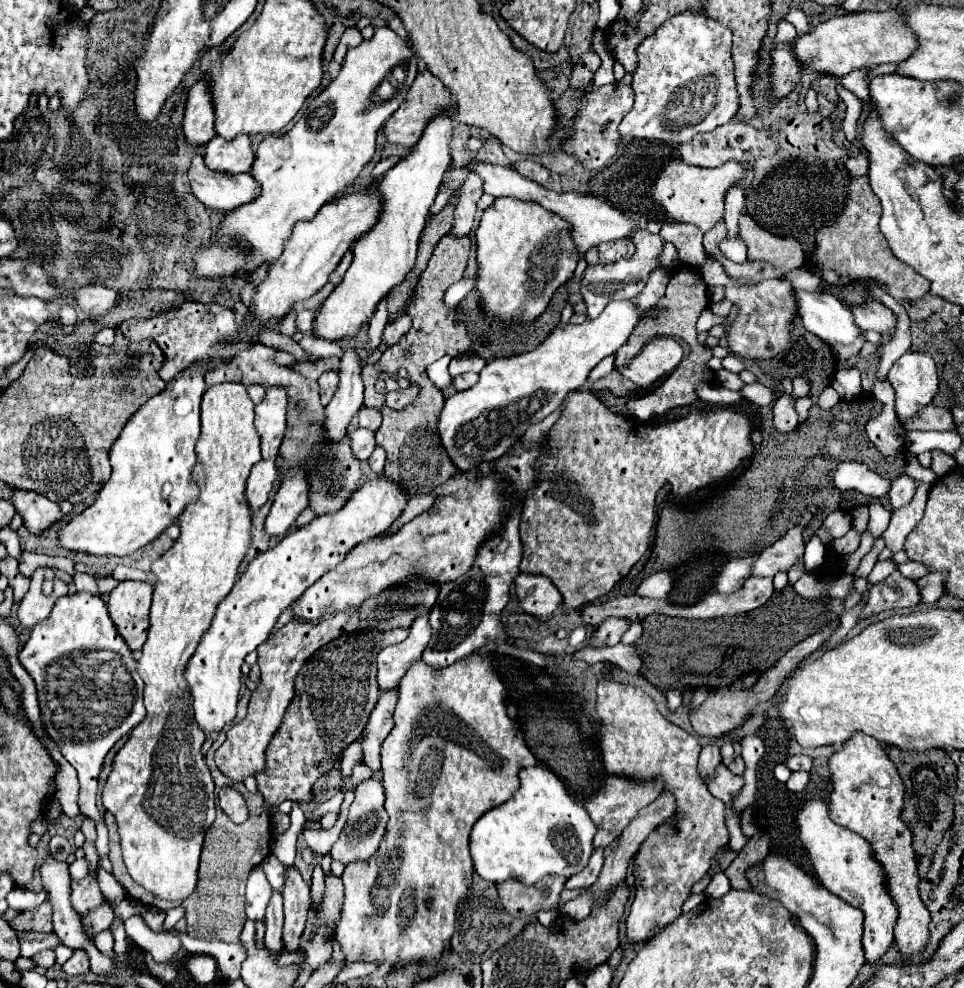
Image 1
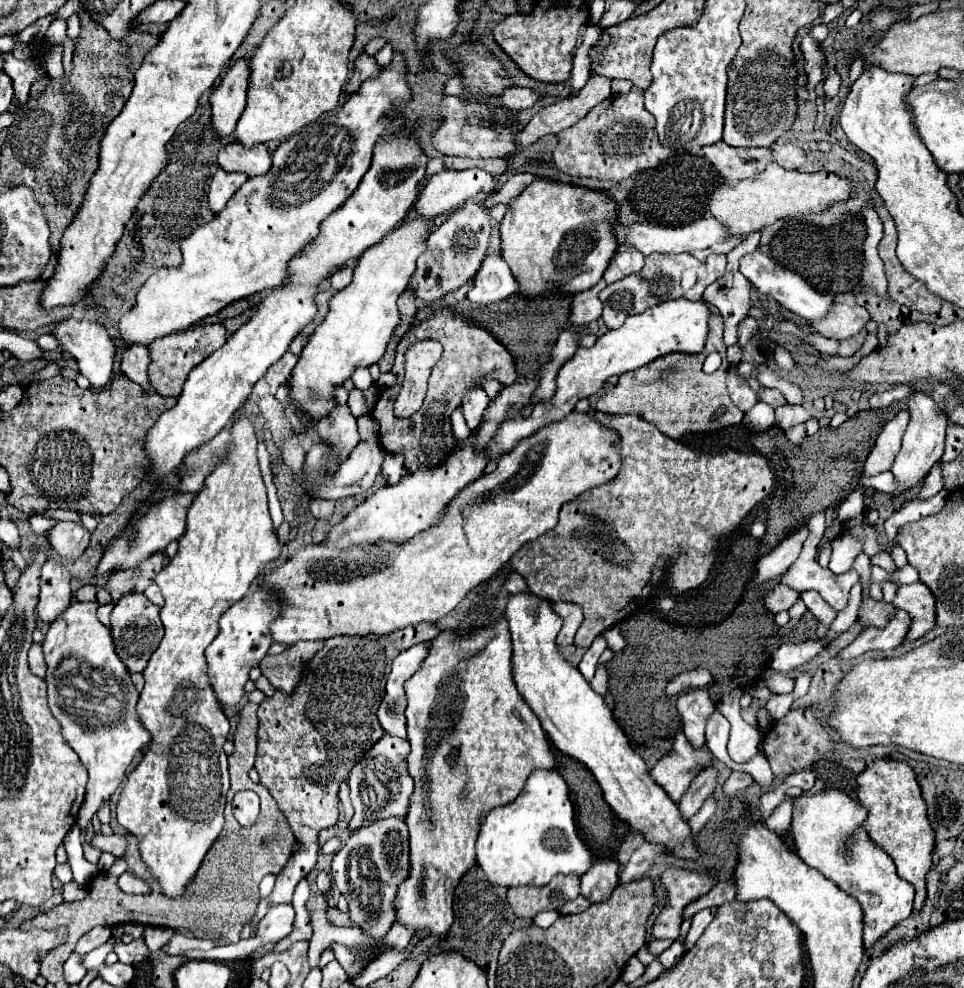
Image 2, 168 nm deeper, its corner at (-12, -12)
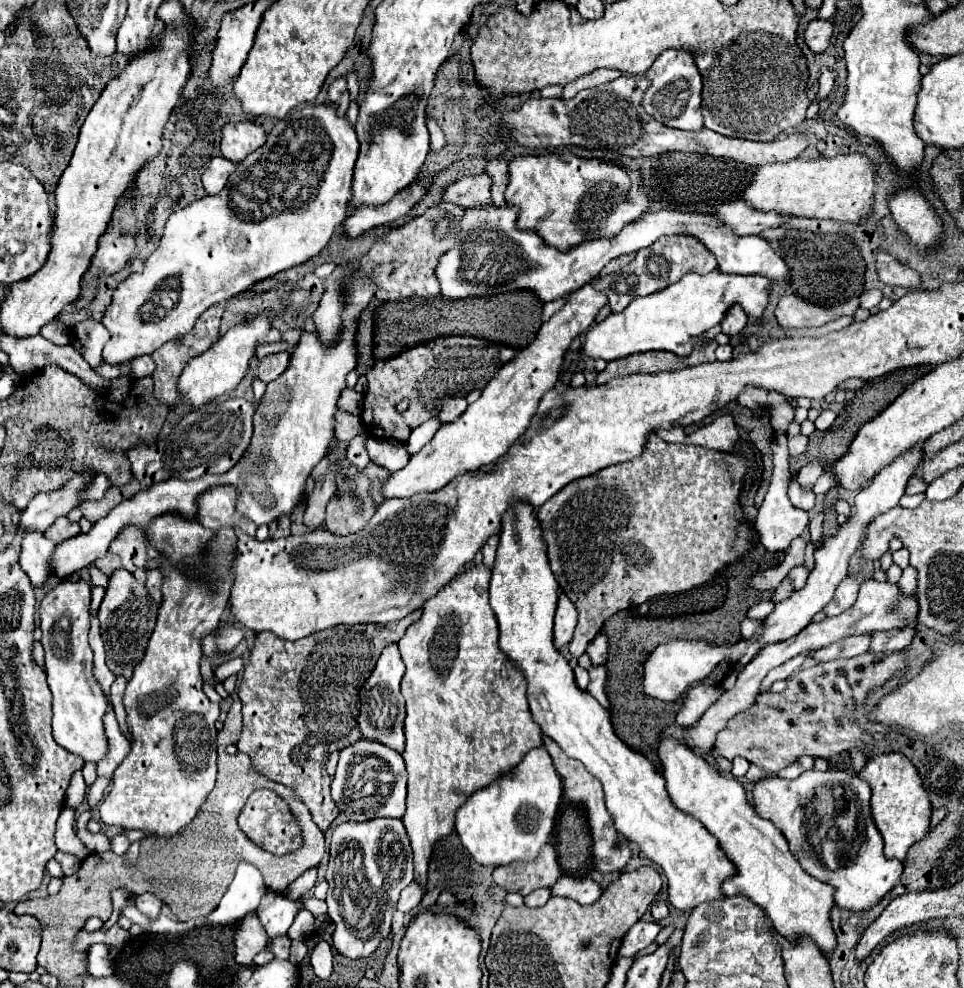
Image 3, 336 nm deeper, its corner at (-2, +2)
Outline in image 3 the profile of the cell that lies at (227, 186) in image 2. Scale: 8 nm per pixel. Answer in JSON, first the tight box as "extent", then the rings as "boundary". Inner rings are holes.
{"extent":[202,156,236,194],"boundary":[[[222,156],[212,158],[202,174],[202,184],[204,184],[206,194],[218,194],[226,186],[226,180],[234,170],[236,170],[234,162],[226,160]]]}

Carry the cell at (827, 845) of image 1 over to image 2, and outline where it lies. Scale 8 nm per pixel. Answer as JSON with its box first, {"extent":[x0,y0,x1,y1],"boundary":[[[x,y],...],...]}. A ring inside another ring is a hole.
{"extent":[790,790,914,948],"boundary":[[[840,790],[802,794],[792,802],[790,834],[802,862],[816,868],[840,890],[860,902],[864,912],[864,946],[872,948],[872,944],[896,926],[896,922],[908,918],[914,908],[914,886],[896,874],[892,858],[870,840],[862,828],[862,820],[866,820],[866,816],[868,810]]]}

